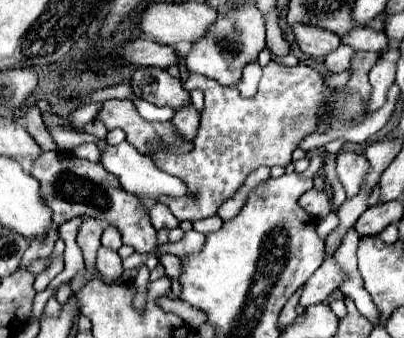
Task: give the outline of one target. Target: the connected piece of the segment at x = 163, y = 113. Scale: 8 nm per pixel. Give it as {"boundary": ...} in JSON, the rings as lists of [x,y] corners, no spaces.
{"boundary":[[[132,97],[130,99],[136,105],[136,111],[146,119],[146,121],[170,121],[170,117],[174,115],[172,107],[156,107],[140,97]]]}

